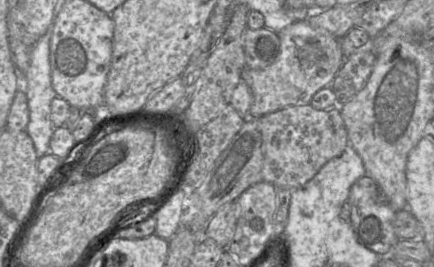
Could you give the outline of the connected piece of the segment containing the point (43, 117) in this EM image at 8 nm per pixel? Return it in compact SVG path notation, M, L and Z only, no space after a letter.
M51 31L46 32L32 46L30 53L30 64L24 74L20 74L23 88L26 92L29 108L29 122L26 132L31 137L38 158L51 153L50 140L54 132L51 121L51 102L57 96L51 77L50 68L50 38Z

